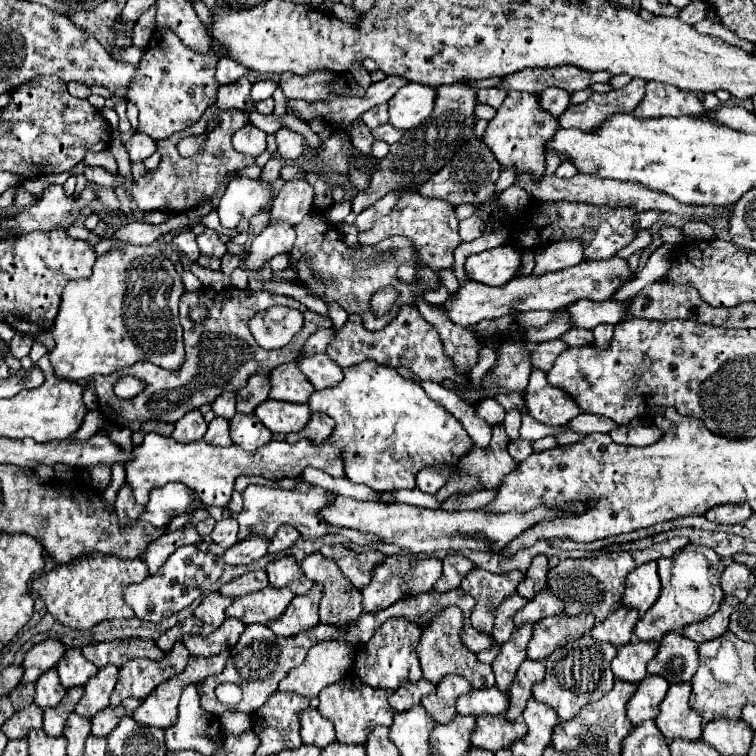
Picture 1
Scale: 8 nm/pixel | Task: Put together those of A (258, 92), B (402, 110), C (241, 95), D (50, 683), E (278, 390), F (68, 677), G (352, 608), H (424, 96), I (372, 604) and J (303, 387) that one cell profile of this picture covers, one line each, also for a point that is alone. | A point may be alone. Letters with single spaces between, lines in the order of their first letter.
A
B H
C
D
E J
F
G
I

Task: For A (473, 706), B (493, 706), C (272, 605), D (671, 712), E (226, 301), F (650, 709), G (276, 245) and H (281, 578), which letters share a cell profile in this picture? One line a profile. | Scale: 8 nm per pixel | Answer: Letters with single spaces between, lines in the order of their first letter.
A B
C
D
E
F
G
H

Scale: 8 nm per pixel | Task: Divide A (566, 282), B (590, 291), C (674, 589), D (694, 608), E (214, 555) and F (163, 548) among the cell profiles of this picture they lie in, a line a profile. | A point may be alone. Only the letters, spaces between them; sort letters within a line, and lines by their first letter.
A B
C D
E
F

